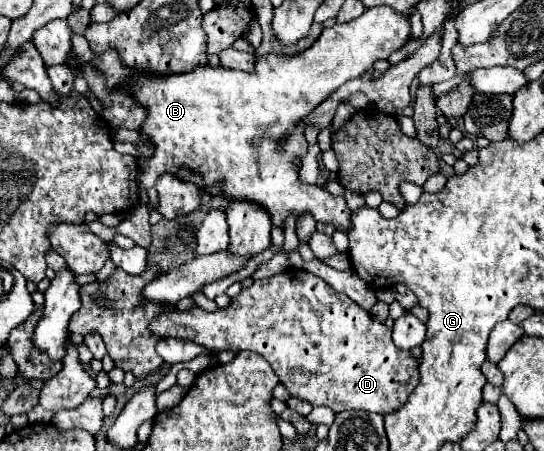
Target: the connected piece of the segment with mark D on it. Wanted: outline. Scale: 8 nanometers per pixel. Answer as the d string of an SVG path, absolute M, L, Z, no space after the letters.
M296 268L266 280L256 280L250 288L244 288L228 308L218 308L214 312L204 312L198 306L188 312L176 310L172 316L160 316L160 320L152 324L152 330L160 332L160 336L196 340L202 346L210 346L210 338L256 338L250 342L250 348L266 358L280 378L280 384L290 390L290 396L306 400L312 406L328 406L336 414L344 410L366 410L378 414L394 412L406 404L418 382L416 358L410 350L396 350L386 324L378 322L346 294L336 292L322 278Z

